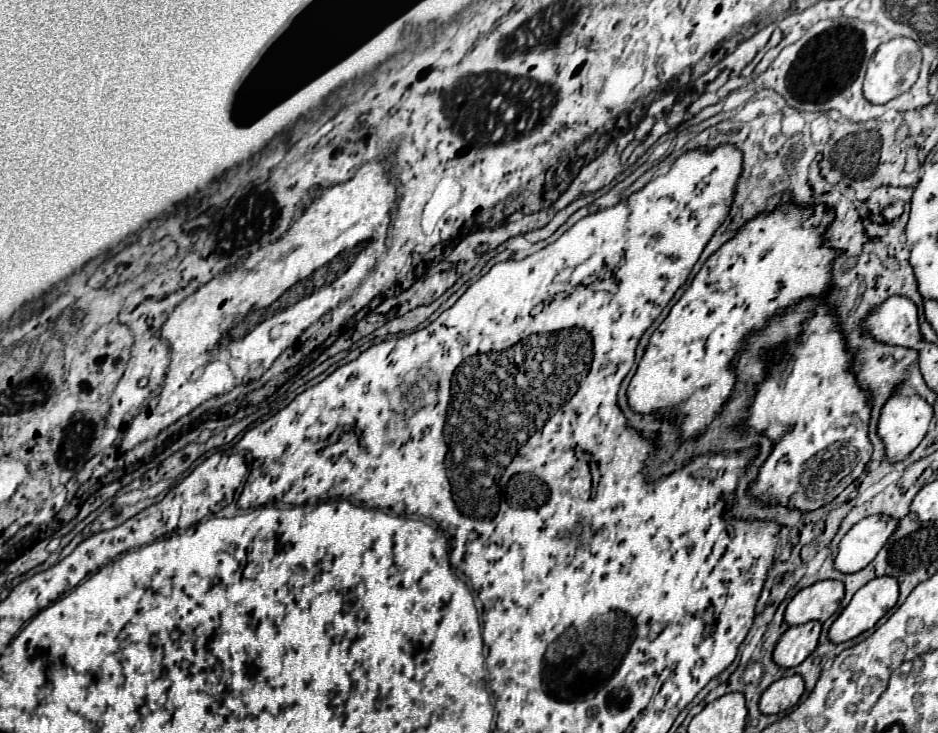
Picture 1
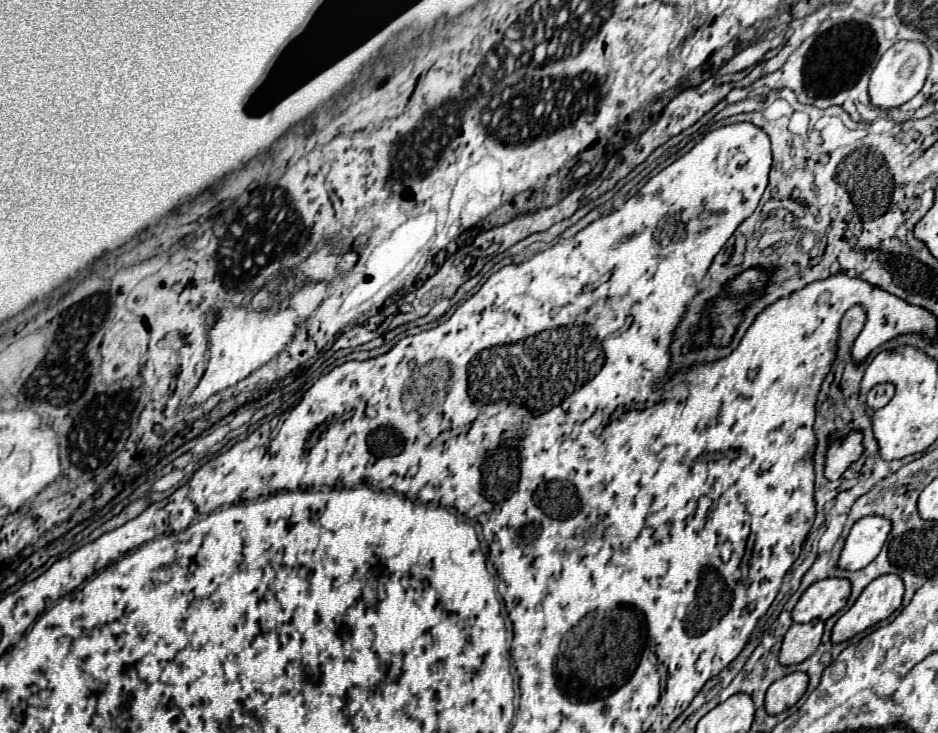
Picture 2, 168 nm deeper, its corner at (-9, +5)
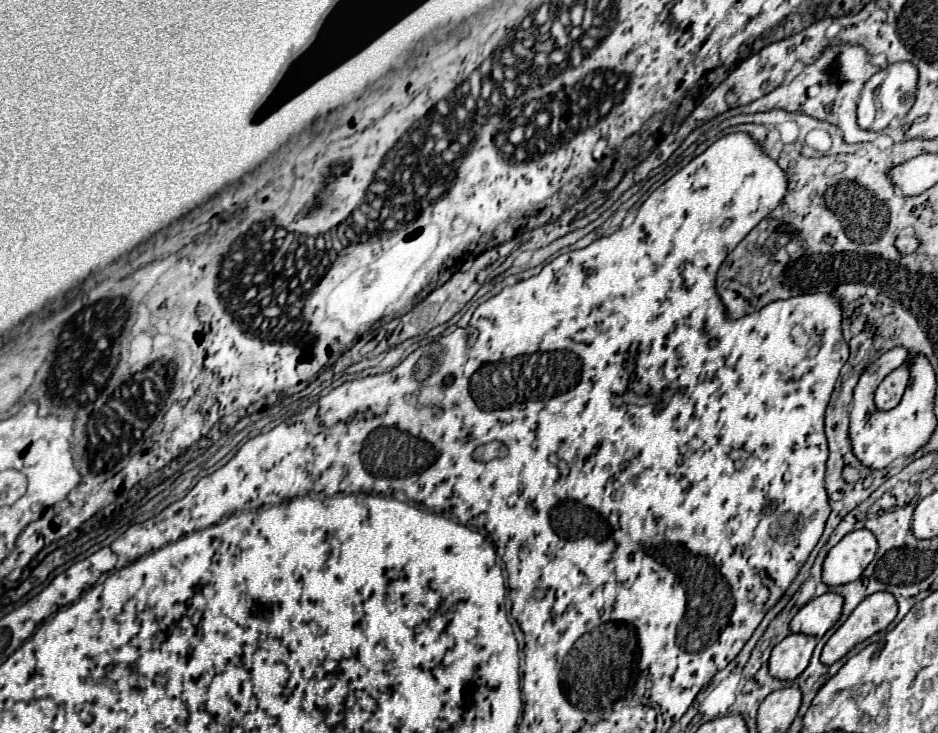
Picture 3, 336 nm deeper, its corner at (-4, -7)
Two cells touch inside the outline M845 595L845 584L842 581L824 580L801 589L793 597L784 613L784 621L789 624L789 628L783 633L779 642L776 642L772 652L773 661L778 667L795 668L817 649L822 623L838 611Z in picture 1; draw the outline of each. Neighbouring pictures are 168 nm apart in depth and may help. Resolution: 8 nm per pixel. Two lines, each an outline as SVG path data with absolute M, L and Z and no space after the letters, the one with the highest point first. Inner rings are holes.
M838 580L819 581L801 589L787 605L784 613L789 626L803 625L808 621L822 624L836 613L844 599L845 584Z
M808 621L803 625L789 626L774 648L773 661L783 669L801 665L817 649L822 624Z

